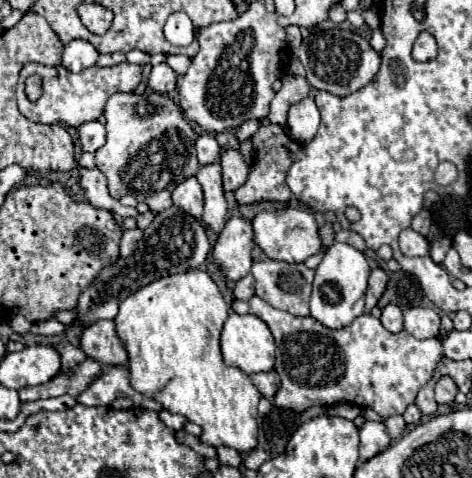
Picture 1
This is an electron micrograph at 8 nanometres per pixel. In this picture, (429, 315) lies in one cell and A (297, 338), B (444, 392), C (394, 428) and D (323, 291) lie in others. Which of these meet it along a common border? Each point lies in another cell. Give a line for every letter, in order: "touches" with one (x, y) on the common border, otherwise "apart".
A: touches (418, 338)
B: apart
C: apart
D: apart

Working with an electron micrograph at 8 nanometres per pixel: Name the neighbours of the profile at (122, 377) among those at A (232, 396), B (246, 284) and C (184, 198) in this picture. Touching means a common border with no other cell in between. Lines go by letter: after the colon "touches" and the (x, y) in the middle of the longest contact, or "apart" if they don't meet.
A: touches (131, 383)
B: apart
C: apart

